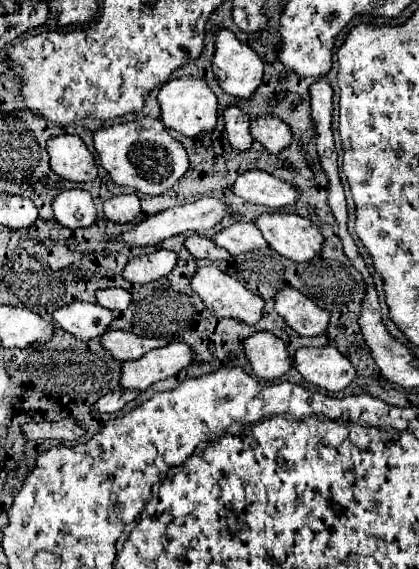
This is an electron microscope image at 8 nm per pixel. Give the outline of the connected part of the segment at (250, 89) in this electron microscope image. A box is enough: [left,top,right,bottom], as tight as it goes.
[213,28,263,100]

